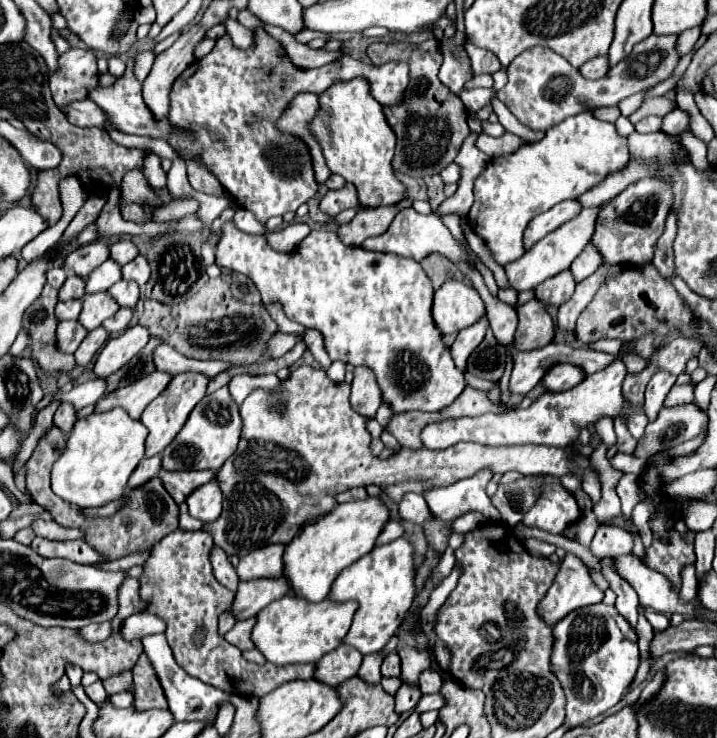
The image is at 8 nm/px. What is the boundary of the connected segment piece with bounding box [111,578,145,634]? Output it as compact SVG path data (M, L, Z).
M129 578L123 582L123 586L119 588L119 614L111 620L112 634L116 633L123 621L123 618L137 614L143 610L143 602L139 598L139 590L137 590L137 580Z

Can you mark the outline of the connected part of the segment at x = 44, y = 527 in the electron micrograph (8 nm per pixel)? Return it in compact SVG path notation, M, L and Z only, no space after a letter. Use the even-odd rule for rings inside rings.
M33 520L31 528L37 536L43 538L55 538L55 540L75 540L75 538L83 538L81 530L71 530L71 528L63 528L57 522L47 522L47 520Z

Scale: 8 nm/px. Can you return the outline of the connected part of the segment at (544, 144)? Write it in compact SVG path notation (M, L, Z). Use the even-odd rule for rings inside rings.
M591 110L565 118L561 124L553 126L551 130L545 132L545 138L539 142L531 142L521 146L517 152L491 158L485 166L485 170L477 176L475 180L475 202L467 214L467 222L471 230L485 242L487 250L491 252L493 260L499 266L505 266L507 262L517 260L525 248L523 248L523 232L529 220L533 220L537 214L543 210L553 208L555 204L569 200L569 198L579 198L591 186L597 186L607 178L607 174L615 174L615 170L623 170L629 162L629 152L627 152L627 140L621 138L611 122L595 120Z

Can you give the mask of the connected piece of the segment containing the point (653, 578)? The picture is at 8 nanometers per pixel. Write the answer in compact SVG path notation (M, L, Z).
M635 554L617 556L615 564L617 564L619 574L639 594L639 602L643 606L651 606L651 608L655 608L657 612L663 612L663 614L681 612L681 614L687 614L689 618L697 616L695 602L689 602L689 604L681 602L679 594L671 588L671 582L663 574L643 566L641 560Z

